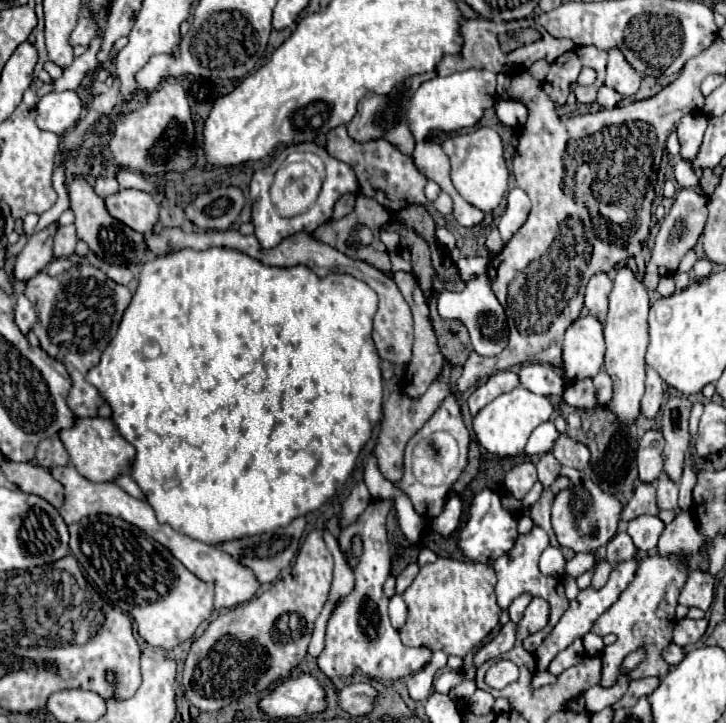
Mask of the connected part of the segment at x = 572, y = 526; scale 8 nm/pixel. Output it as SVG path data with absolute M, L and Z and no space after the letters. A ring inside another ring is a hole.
M593 481L573 483L571 487L557 493L553 501L553 509L551 509L553 531L561 547L569 547L577 553L571 561L565 563L567 577L577 577L593 567L595 557L589 553L597 553L599 547L607 545L613 539L613 535L617 533L619 519L621 519L621 509L623 509L621 503L613 495L607 495L605 491L601 491Z

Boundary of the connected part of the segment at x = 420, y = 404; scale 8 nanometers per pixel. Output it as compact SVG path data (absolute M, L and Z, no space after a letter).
M435 381L427 393L421 399L409 399L403 393L389 393L389 397L383 403L383 419L381 419L381 445L377 439L375 445L375 453L377 453L377 461L379 461L379 469L385 475L385 479L389 481L401 481L403 477L403 451L407 441L423 427L423 423L433 415L433 411L439 407L439 403L445 399L445 395L449 393L449 389L453 391L455 387Z

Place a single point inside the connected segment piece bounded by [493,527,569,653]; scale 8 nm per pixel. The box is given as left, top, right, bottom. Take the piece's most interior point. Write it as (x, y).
(518, 572)

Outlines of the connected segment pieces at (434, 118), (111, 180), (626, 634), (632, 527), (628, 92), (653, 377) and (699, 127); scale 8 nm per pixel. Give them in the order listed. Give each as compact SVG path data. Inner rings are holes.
M467 69L447 77L429 79L411 97L411 107L407 113L409 131L415 137L415 141L423 141L429 135L429 131L449 133L473 127L483 117L485 109L495 105L495 101L497 101L495 73L489 73L487 69Z
M97 177L97 183L95 183L95 191L99 197L107 197L111 193L115 193L119 189L117 185L117 179L115 177Z
M647 557L639 563L635 571L635 579L629 587L619 595L619 599L593 623L593 633L605 637L609 633L617 635L617 645L621 647L607 647L603 653L603 677L601 685L609 687L615 683L619 673L621 657L631 653L637 647L647 649L647 659L631 673L633 679L643 677L659 677L663 679L669 673L669 663L661 657L665 645L671 643L671 631L675 627L675 610L681 588L687 580L687 567L681 565L675 557Z
M639 515L639 517L629 521L627 533L631 535L637 549L651 551L651 549L657 547L657 541L659 541L663 529L665 529L665 525L663 525L663 521L659 517Z
M619 47L609 49L609 63L607 63L607 79L605 85L617 89L621 95L631 97L641 87L641 73L637 73L631 63L625 59Z
M647 367L647 381L645 381L645 395L641 401L641 413L649 419L657 415L663 403L663 379L653 367Z
M689 113L685 115L679 125L677 125L677 135L679 135L679 143L681 143L681 157L685 161L693 161L701 149L701 141L703 141L703 133L707 127L707 119L705 113Z

